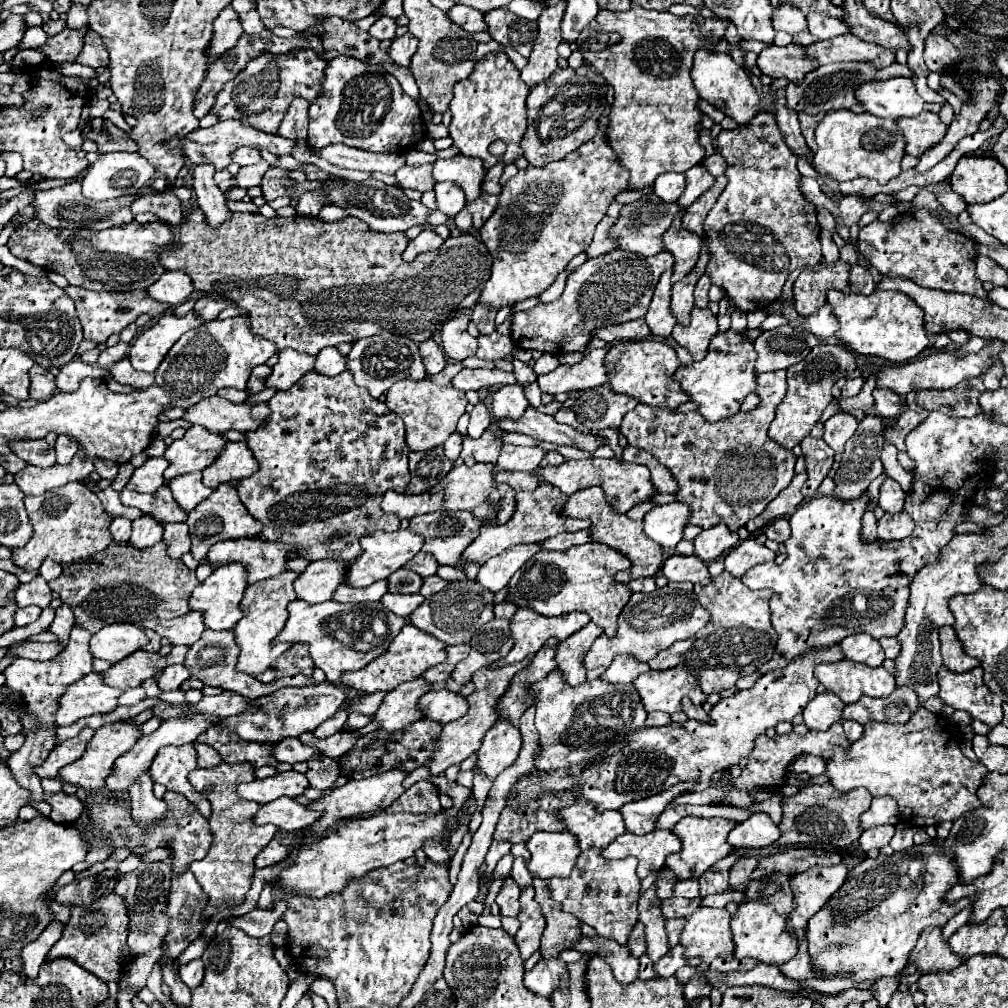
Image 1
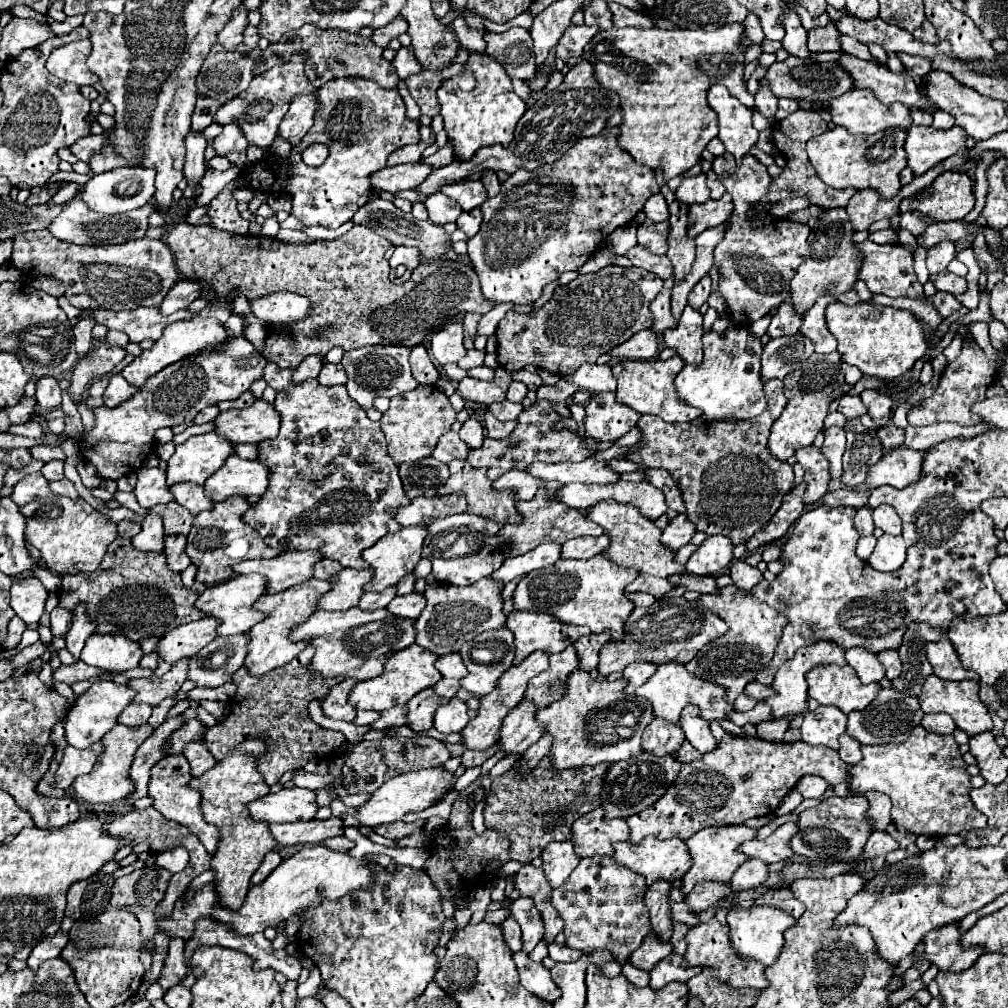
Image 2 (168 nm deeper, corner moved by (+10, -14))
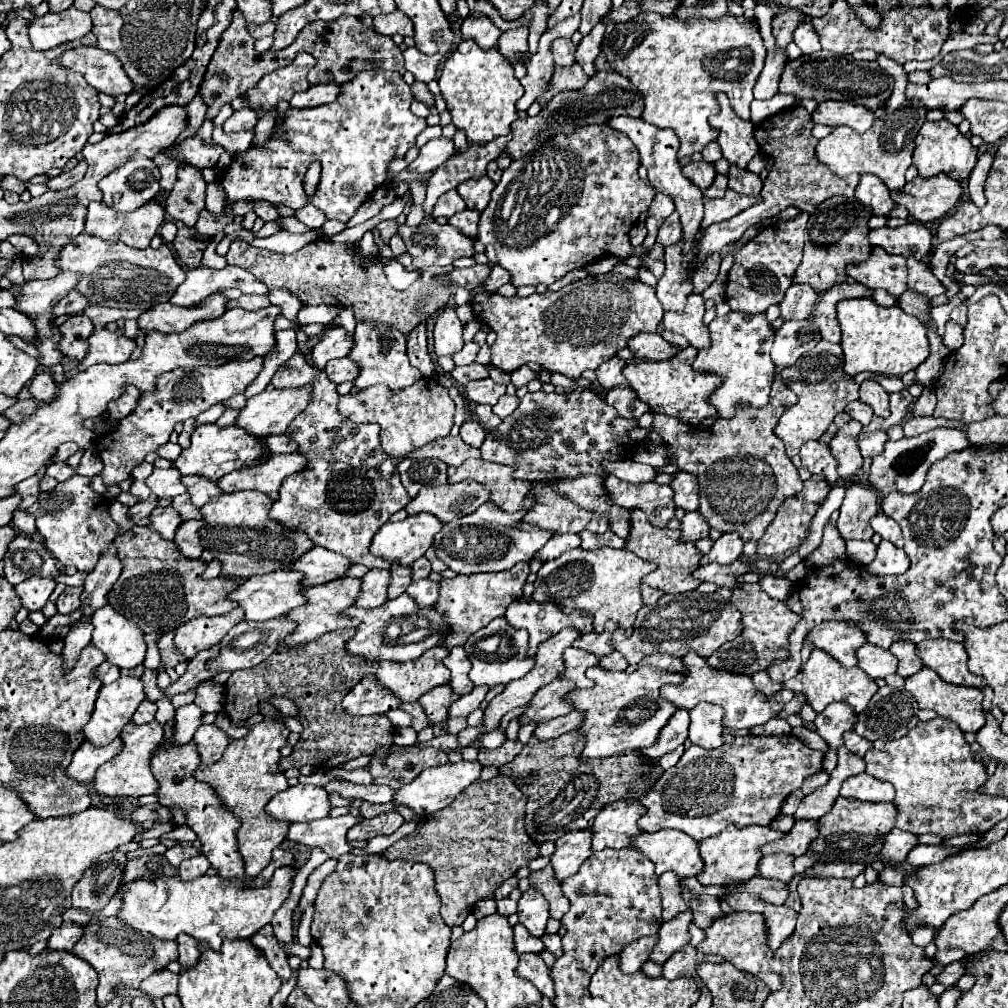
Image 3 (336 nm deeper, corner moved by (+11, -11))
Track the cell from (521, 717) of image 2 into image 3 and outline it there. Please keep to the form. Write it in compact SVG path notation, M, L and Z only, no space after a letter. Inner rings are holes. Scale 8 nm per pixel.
M553 680L545 688L541 688L535 698L531 700L529 708L521 716L521 724L525 722L547 722L557 716L565 716L573 710L573 706L567 702L567 696L575 690L573 680Z

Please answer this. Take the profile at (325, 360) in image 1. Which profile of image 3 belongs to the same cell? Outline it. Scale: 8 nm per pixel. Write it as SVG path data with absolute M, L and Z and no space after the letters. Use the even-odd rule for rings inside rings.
M347 356L345 358L337 358L337 360L329 360L327 366L325 366L325 372L329 376L329 380L333 380L335 384L341 384L341 382L347 382L347 380L355 380L357 378L357 362L355 360L349 360Z

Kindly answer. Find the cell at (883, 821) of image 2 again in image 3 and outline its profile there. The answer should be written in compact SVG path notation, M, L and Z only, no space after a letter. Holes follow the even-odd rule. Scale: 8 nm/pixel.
M857 774L847 778L841 784L841 796L859 796L861 800L869 800L869 802L891 802L895 796L895 790L889 782L881 782L875 776L869 774Z

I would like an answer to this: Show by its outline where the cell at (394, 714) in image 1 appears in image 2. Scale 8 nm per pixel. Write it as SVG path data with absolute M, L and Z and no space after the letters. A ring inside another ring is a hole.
M422 689L418 695L414 695L414 699L410 699L410 703L406 703L408 711L406 711L406 719L408 719L408 727L414 733L422 733L428 731L432 727L432 717L436 707L444 705L448 699L442 699L438 695L434 695L434 689Z

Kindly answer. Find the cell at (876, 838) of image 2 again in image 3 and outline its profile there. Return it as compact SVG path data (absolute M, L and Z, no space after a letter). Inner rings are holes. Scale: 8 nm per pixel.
M899 828L891 830L883 840L885 840L885 844L883 844L881 856L889 858L893 862L903 862L907 858L907 854L919 844L917 836L913 836L911 832L903 832Z

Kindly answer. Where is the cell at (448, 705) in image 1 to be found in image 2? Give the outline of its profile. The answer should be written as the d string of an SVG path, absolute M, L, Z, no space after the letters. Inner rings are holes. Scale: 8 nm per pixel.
M450 699L446 705L440 705L434 713L434 727L440 733L458 733L468 723L468 707L460 699Z

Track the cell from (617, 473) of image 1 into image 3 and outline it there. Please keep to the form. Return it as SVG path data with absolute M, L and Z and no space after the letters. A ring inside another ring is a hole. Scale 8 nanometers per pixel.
M617 476L605 478L605 488L609 498L621 508L641 508L653 526L665 528L669 520L675 518L675 502L671 486L661 486L657 482L631 484L619 480Z

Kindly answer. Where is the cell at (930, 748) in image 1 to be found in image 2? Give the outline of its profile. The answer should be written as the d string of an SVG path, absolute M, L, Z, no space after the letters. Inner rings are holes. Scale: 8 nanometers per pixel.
M918 725L908 741L898 745L862 745L862 753L862 761L850 769L850 793L886 793L892 799L892 823L914 835L934 839L986 827L986 815L974 807L968 795L972 791L970 775L952 735L930 733Z

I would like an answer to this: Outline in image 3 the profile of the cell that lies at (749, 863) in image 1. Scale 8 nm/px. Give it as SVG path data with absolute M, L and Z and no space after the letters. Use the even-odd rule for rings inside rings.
M771 854L771 856L763 856L759 862L759 872L763 878L771 878L771 880L781 880L781 882L791 882L791 878L795 876L795 868L793 868L795 856L789 854Z

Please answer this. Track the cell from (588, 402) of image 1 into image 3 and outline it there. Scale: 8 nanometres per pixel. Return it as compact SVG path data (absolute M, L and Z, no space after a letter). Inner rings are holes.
M629 386L611 388L605 400L607 400L607 404L615 406L619 416L623 416L623 418L641 418L641 414L645 414L649 410L649 406L645 402L637 400L637 394Z

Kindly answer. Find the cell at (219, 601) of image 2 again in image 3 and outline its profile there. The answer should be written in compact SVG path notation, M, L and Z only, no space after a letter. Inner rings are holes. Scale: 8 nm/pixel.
M271 572L271 574L261 574L261 576L251 576L247 578L235 592L231 592L231 600L239 602L239 606L245 610L245 620L255 620L255 622L265 622L277 616L285 616L289 610L303 606L305 604L305 586L303 586L303 574L301 572Z

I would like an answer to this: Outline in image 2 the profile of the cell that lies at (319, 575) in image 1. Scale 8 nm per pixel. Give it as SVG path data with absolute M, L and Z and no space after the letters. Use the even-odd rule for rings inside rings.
M340 569L334 579L330 579L330 591L318 599L318 609L322 611L344 611L358 603L364 593L362 587L372 577L370 569Z

